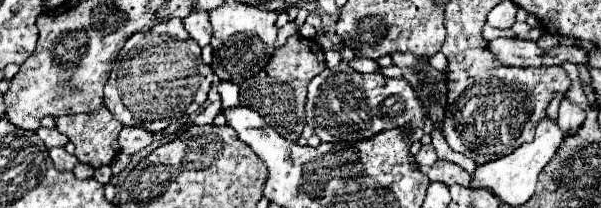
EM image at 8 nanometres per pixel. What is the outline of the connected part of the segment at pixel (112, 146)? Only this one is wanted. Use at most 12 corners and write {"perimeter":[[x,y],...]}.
{"perimeter":[[107,107],[57,117],[91,167],[111,165],[121,123]]}

